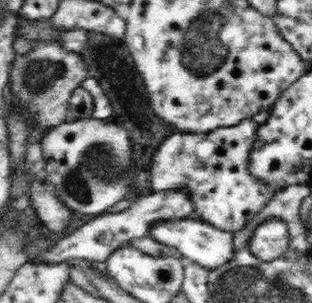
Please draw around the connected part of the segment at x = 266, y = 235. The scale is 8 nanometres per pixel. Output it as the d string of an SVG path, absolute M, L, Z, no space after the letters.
M277 217L259 219L253 230L249 230L249 250L256 259L273 261L281 257L290 242L288 225Z

